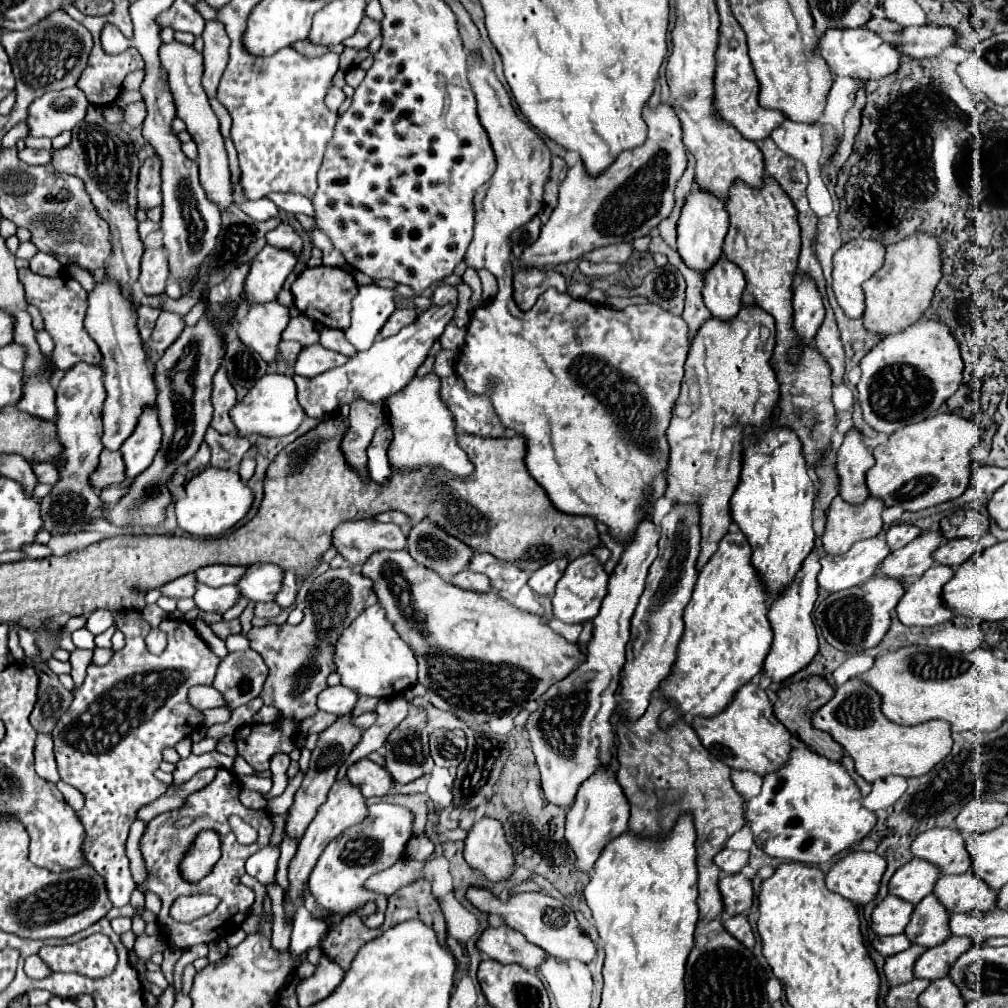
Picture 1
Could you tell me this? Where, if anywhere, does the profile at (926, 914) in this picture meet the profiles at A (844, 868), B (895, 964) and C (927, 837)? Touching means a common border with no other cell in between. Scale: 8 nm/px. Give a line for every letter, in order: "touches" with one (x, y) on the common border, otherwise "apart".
A: apart
B: touches (920, 945)
C: apart

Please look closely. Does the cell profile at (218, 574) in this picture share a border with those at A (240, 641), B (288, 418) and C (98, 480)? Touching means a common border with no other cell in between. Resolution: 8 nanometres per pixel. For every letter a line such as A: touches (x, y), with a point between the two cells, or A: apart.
A: apart
B: apart
C: apart

